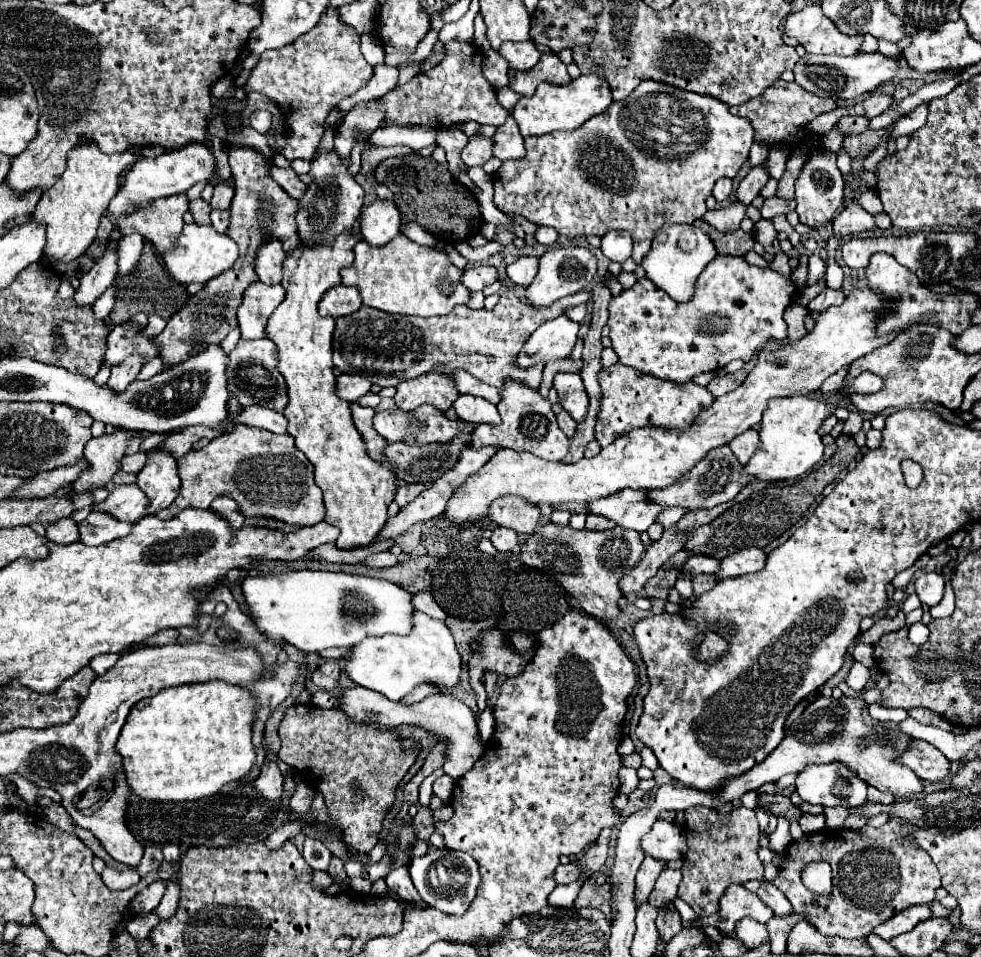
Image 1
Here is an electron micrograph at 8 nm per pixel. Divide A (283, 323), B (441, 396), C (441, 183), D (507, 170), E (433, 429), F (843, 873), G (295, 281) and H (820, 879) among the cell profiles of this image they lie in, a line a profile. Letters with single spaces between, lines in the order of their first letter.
A G
B
C
D
E
F
H

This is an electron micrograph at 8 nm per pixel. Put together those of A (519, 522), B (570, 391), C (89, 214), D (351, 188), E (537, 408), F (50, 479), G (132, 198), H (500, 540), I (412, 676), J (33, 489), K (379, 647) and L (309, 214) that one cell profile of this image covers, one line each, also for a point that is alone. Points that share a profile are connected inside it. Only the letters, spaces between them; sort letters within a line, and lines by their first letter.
A
B
C
D L
E
F J
G
H
I K

